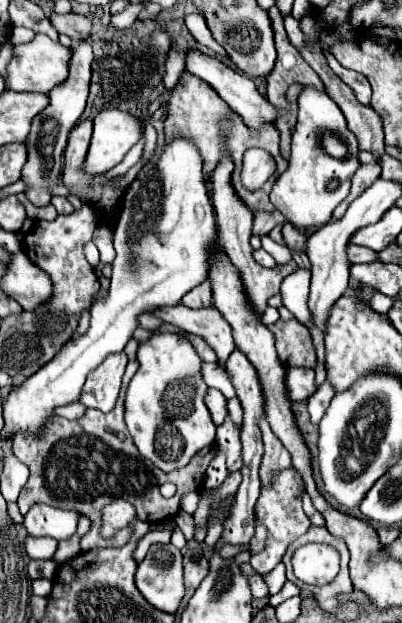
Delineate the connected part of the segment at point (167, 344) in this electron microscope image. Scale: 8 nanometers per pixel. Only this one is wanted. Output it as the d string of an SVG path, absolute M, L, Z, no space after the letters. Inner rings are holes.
M154 331L148 341L142 341L138 345L138 363L140 363L140 367L128 385L126 401L124 401L126 427L132 435L138 451L146 459L150 459L156 467L170 473L174 469L188 465L188 461L200 449L212 445L216 439L216 425L212 423L210 411L206 409L206 403L204 403L208 387L202 379L202 359L198 357L190 339L186 339L182 333Z

